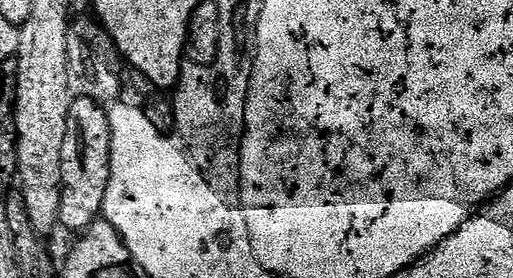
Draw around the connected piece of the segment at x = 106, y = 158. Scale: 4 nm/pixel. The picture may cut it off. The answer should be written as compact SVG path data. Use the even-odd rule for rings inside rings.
M77 95L72 102L68 122L74 134L68 135L62 150L62 198L61 209L103 209L106 186L110 182L110 146L112 127L108 121L108 108L91 95Z

